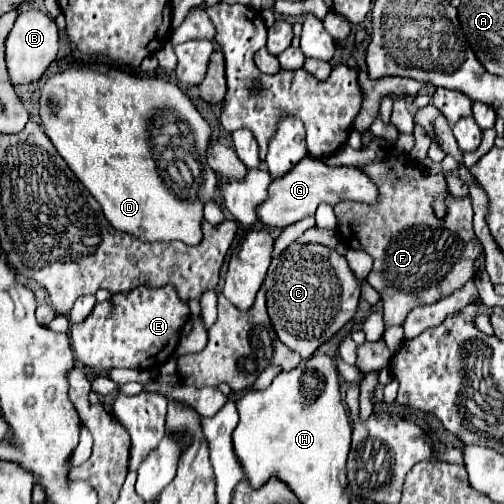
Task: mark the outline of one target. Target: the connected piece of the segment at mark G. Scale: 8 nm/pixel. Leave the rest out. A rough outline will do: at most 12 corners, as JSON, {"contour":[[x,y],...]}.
{"contour":[[302,158],[272,178],[256,208],[266,228],[288,228],[340,200],[376,202],[352,166]]}

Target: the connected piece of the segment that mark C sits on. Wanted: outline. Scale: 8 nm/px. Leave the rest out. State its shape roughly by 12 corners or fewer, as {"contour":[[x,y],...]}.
{"contour":[[290,244],[264,286],[284,346],[308,360],[352,320],[346,258]]}

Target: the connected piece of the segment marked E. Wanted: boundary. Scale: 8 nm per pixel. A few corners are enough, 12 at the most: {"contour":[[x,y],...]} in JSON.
{"contour":[[172,284],[98,302],[72,324],[78,362],[158,370],[188,304]]}

